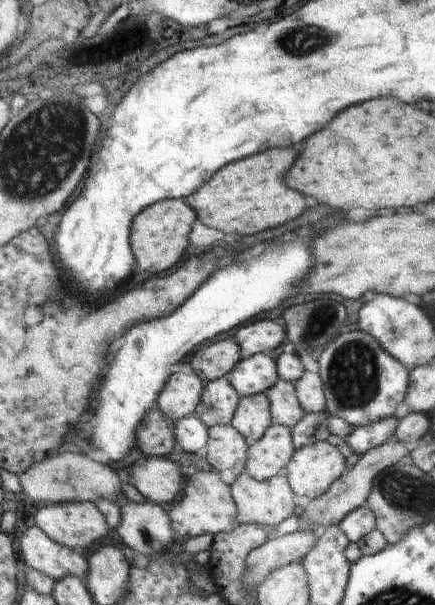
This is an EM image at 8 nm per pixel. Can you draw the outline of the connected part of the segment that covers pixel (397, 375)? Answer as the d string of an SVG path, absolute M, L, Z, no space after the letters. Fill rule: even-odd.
M361 329L351 331L351 333L340 333L339 337L335 337L327 347L324 347L318 362L318 374L326 399L325 412L327 415L337 416L343 421L347 421L351 427L366 426L389 419L389 417L395 417L399 403L406 397L407 387L409 387L409 370L401 365L395 357L391 357L373 335L369 335Z

